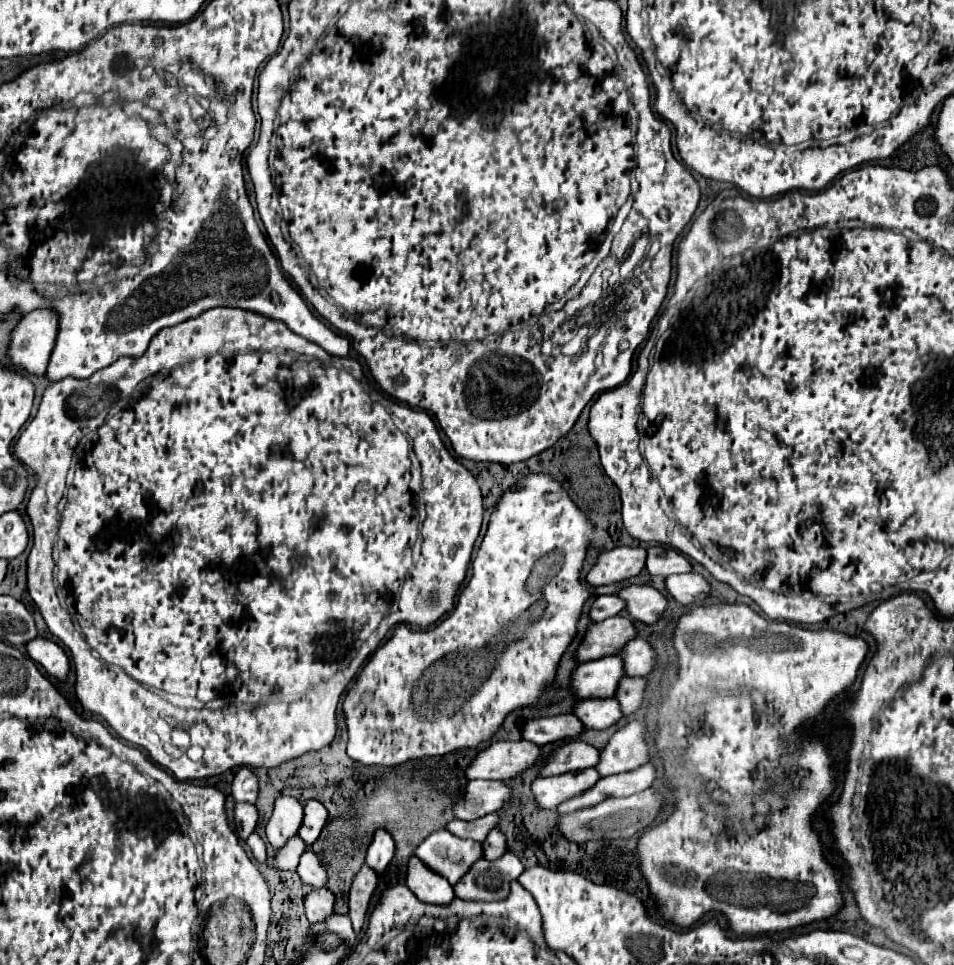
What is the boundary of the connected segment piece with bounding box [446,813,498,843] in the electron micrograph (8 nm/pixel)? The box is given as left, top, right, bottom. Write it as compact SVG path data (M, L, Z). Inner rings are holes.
M494 813L486 815L486 817L480 817L478 821L460 821L460 819L454 819L446 825L446 829L454 835L458 835L460 839L472 839L472 841L478 841L482 843L488 835L490 829L494 829L498 825L498 817Z

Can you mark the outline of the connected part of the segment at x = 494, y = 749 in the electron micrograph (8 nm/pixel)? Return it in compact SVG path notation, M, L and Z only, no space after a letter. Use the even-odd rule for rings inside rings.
M496 741L476 753L466 767L466 779L510 779L540 759L540 747L530 741Z

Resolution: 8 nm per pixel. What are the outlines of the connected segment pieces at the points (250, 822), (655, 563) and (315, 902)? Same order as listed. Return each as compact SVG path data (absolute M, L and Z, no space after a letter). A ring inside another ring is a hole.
M236 803L234 805L234 827L240 839L248 839L258 821L258 811L252 803Z
M658 545L658 547L648 547L646 551L648 551L646 569L650 575L668 577L674 573L688 573L692 569L690 561L670 547Z
M312 889L304 897L304 911L310 923L326 919L334 913L334 895L328 889Z

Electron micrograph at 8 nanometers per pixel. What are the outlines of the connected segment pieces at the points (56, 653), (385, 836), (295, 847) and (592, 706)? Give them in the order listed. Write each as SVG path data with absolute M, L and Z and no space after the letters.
M36 637L34 641L26 643L26 651L30 655L32 661L40 663L48 675L64 679L68 675L68 657L62 651L62 647L58 647L54 641L44 639L44 637Z
M378 829L366 851L366 865L370 865L370 869L382 875L392 857L394 857L394 839L390 837L388 831Z
M292 837L282 849L276 849L274 857L268 857L268 865L276 869L296 869L300 853L306 849L304 841L298 841L298 837Z
M584 699L574 703L570 713L576 715L586 729L606 729L622 717L616 699Z

